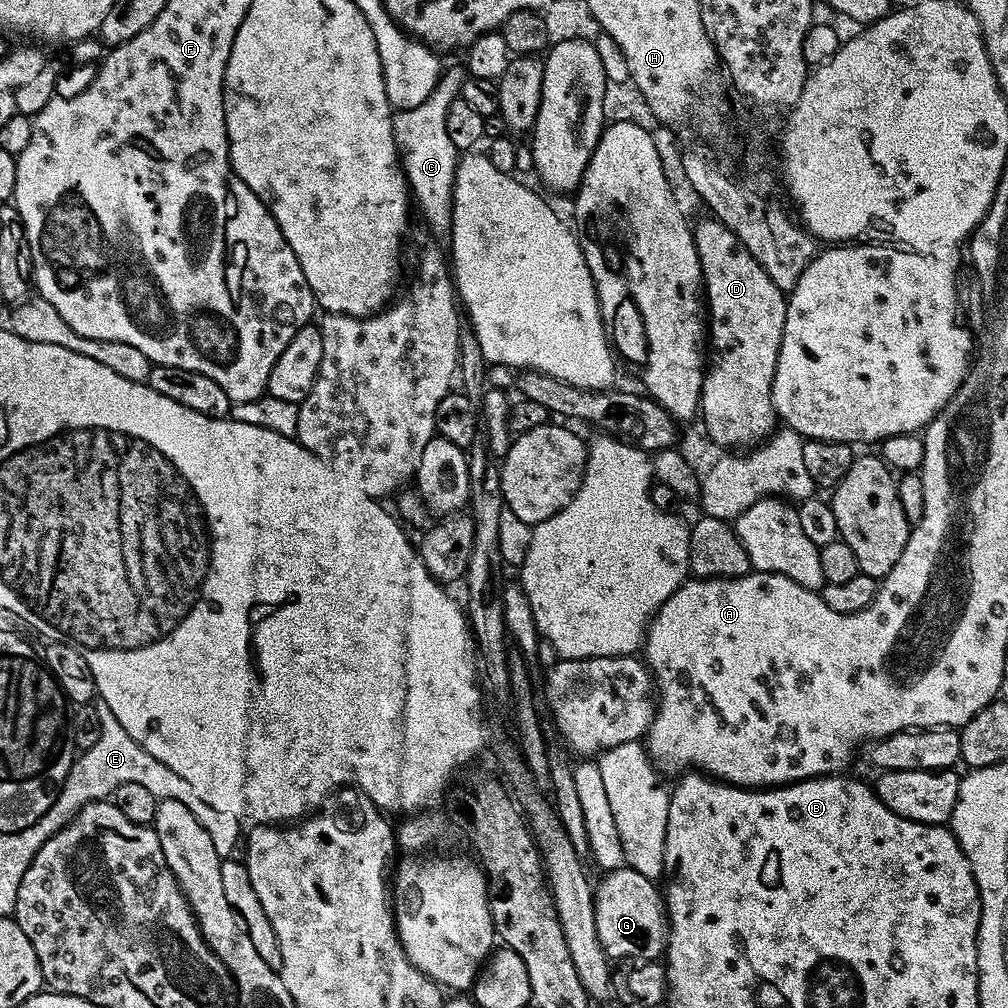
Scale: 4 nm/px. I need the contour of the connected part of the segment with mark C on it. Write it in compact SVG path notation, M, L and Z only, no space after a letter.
M463 64L448 65L441 71L434 90L416 107L397 109L393 113L392 129L395 134L401 168L413 199L422 210L431 230L438 236L447 237L452 230L453 186L460 152L446 131L446 113L449 104L461 97L462 86L467 80L467 67Z

